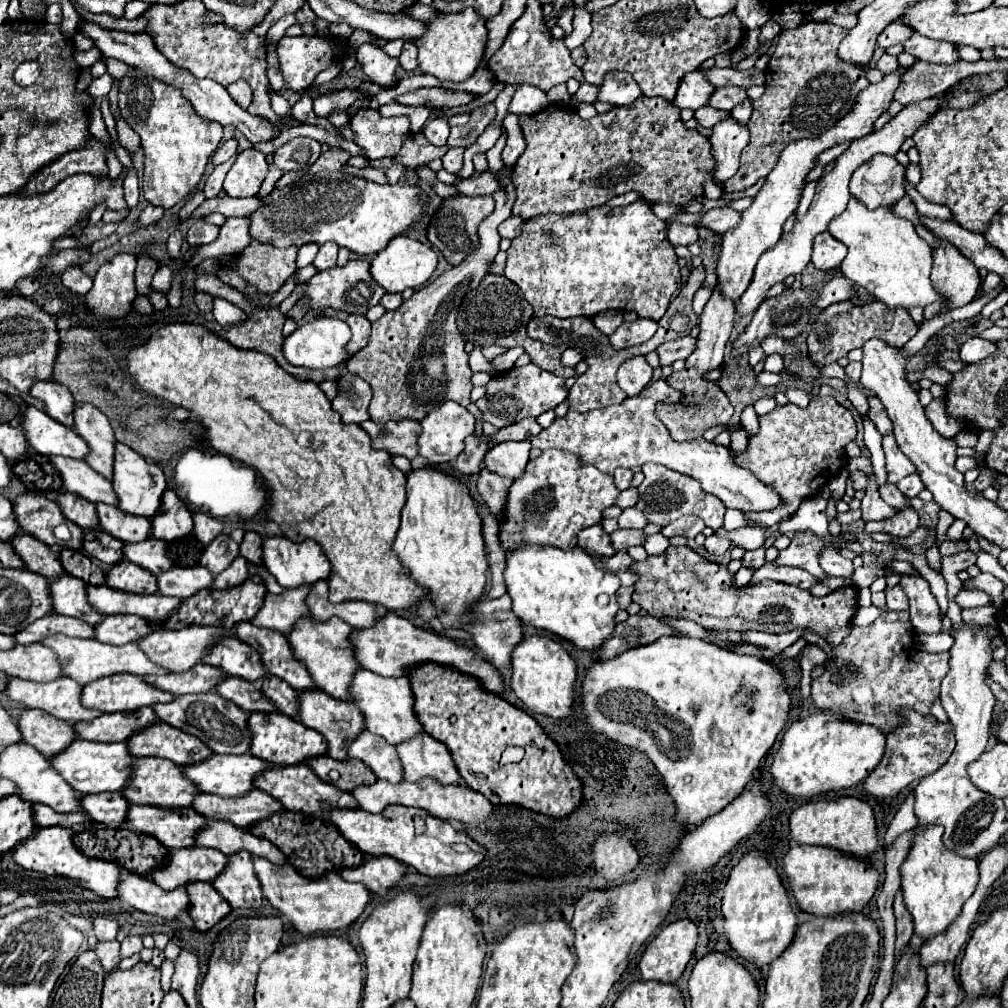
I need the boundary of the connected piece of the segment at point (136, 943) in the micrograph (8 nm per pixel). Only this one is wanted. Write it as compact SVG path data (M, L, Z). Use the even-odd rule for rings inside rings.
M126 936L124 942L120 944L120 956L122 958L128 958L140 950L142 950L142 938L140 936Z

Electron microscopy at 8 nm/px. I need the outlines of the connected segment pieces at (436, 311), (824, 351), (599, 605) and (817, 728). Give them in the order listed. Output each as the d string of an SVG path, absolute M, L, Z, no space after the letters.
M504 168L500 182L506 186L506 190L494 194L496 208L478 228L480 248L472 252L460 266L454 266L438 276L432 284L416 290L412 298L402 302L400 308L388 310L380 320L372 322L366 348L352 354L352 360L348 360L348 372L358 374L372 386L374 396L368 412L374 422L420 420L444 400L454 400L462 406L470 404L472 370L468 366L468 354L464 352L464 340L456 328L456 314L466 292L474 290L486 276L488 264L498 254L498 224L512 214L516 194L508 168Z
M878 300L864 306L854 306L852 302L838 302L822 310L822 314L812 324L808 332L808 354L816 366L824 366L836 362L854 348L862 348L864 342L874 336L880 336L892 346L904 346L916 334L916 330L916 322L904 308L888 308Z
M522 544L506 554L504 580L512 598L512 610L522 622L558 634L582 650L596 650L616 626L616 590L620 580L616 574L600 570L592 556L580 548L564 550Z
M816 712L806 716L804 720L794 722L782 738L780 750L774 754L774 762L772 762L772 776L774 782L792 796L820 796L832 790L842 790L842 788L850 788L858 782L862 782L882 760L884 756L884 748L886 748L886 736L884 732L880 732L876 726L872 724L860 724L841 719L835 715L826 714L825 712Z

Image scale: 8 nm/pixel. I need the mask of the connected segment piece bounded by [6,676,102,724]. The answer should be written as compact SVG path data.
M60 676L52 682L32 682L22 678L10 678L6 684L6 696L14 702L22 702L26 708L40 708L70 724L92 720L102 712L88 710L80 704L82 686L72 678Z

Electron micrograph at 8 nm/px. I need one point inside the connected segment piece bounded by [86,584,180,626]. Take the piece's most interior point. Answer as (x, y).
(156, 607)

